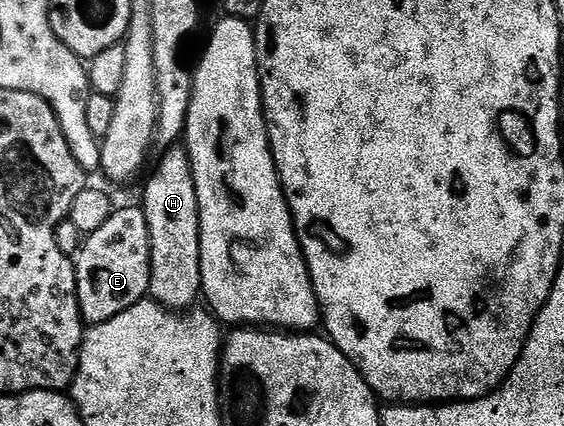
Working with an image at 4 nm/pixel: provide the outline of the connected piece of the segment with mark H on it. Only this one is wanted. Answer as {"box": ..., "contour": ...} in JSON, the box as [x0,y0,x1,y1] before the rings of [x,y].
{"box":[140,147,202,310],"contour":[[[185,147],[165,149],[158,169],[150,176],[142,192],[140,207],[148,218],[150,235],[149,299],[171,310],[190,310],[202,296],[200,278],[200,202],[192,178],[190,155]]]}

